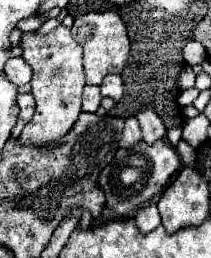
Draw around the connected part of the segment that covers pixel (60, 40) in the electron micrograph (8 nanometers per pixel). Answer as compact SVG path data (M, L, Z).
M64 24L56 26L48 34L24 32L22 40L22 58L32 66L32 94L36 100L36 112L32 120L24 126L20 140L22 144L32 146L50 146L60 142L60 138L72 128L74 120L80 114L82 106L82 88L84 88L84 72L82 72L82 46L72 40L70 28Z

